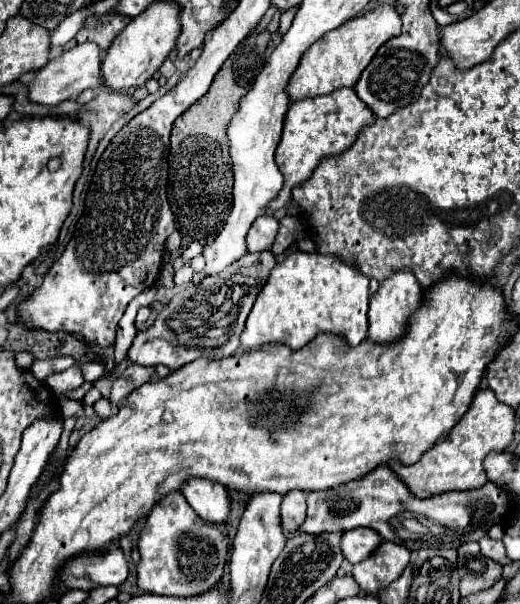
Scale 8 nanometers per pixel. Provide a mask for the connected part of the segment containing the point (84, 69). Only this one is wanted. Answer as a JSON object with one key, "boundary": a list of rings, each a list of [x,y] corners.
{"boundary":[[[86,42],[78,44],[72,50],[62,52],[58,58],[52,58],[28,84],[28,100],[44,106],[54,106],[64,100],[74,100],[82,90],[86,88],[102,88],[102,74],[100,74],[100,64],[102,64],[102,52],[96,44]]]}

